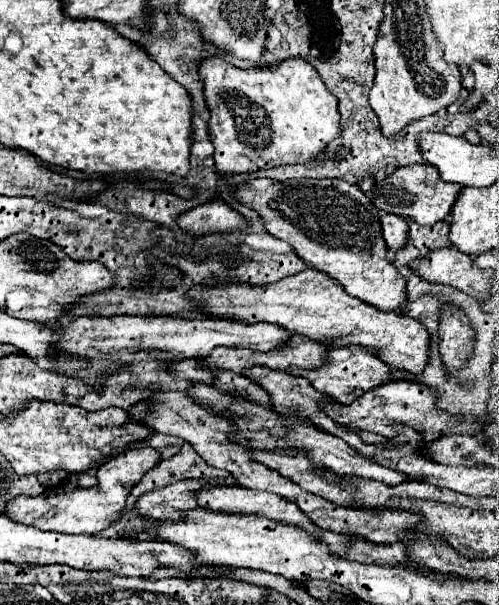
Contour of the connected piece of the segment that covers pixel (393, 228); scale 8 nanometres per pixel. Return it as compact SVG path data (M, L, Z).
M383 215L381 217L383 225L383 239L391 251L399 251L407 245L409 241L409 225L403 217L399 215Z

